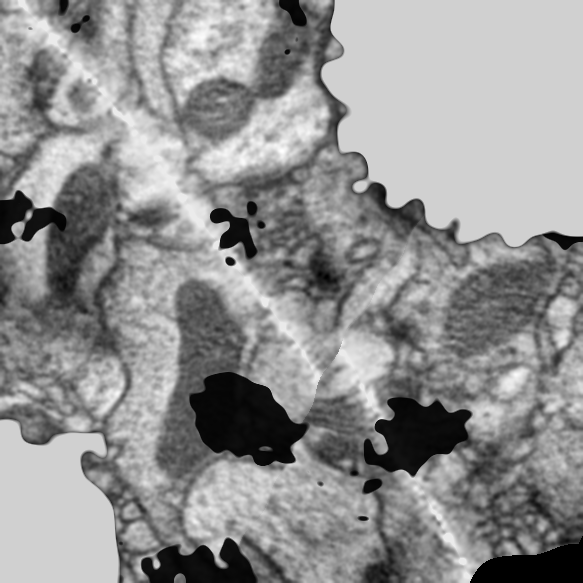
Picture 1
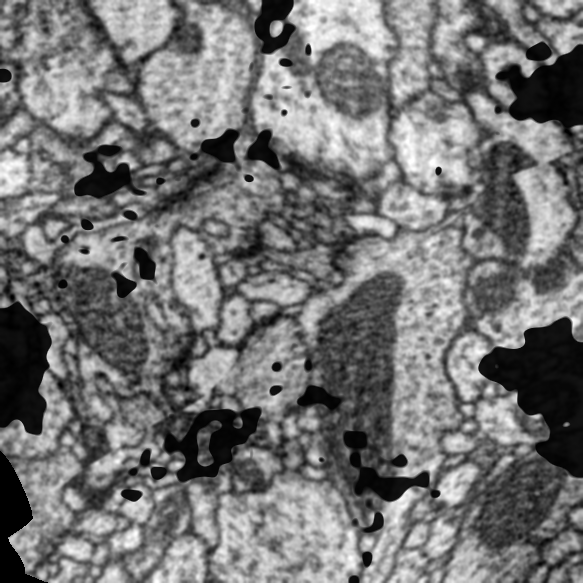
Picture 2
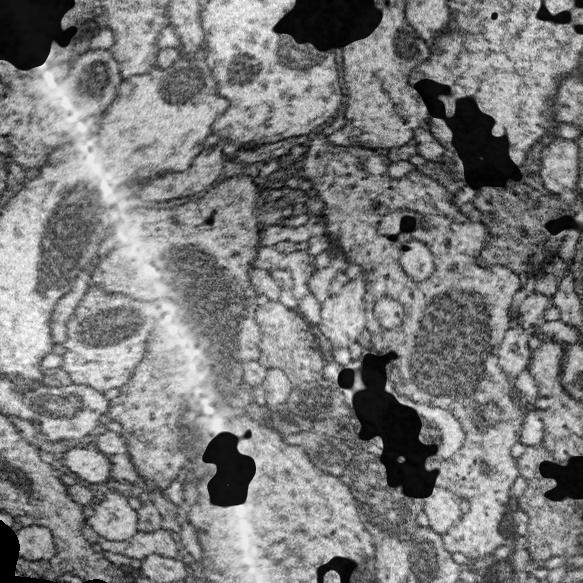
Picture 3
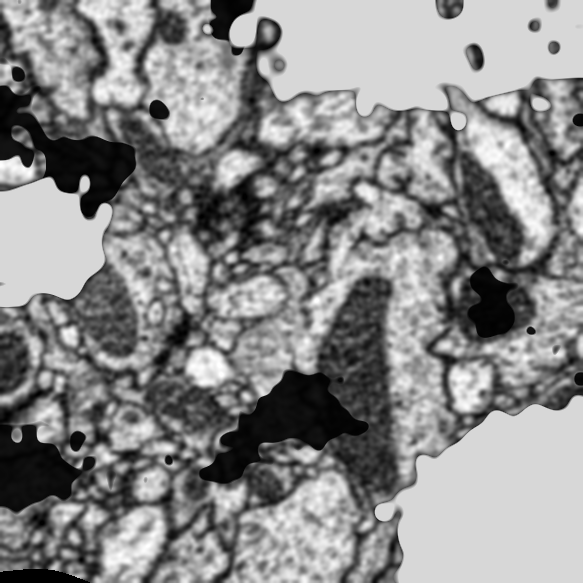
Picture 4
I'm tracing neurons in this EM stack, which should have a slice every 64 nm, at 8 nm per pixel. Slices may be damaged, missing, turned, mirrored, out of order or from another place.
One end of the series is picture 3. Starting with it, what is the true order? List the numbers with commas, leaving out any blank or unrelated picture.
3, 1, 2, 4

